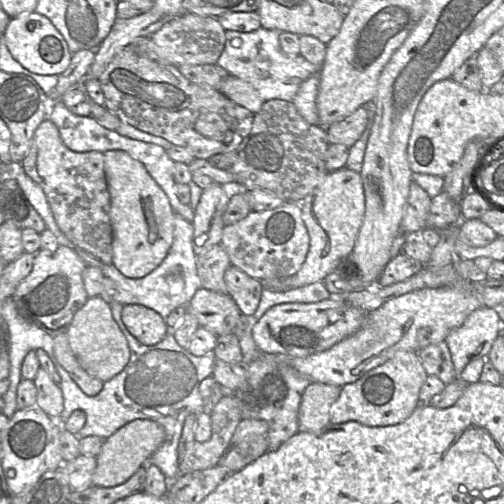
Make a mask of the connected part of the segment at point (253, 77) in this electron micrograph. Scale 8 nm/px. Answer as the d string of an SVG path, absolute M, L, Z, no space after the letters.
M263 27L252 32L225 30L224 49L216 64L229 75L250 83L264 102L271 99L292 102L302 82L312 75L319 74L322 65L309 63L300 54L284 53L279 44L281 32Z

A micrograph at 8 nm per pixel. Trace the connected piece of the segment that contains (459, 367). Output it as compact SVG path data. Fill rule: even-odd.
M481 306L471 312L464 323L452 329L445 342L449 348L456 377L475 359L486 359L495 339L501 335L502 321L498 313Z

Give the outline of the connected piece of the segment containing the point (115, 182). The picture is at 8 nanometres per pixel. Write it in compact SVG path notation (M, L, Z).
M109 150L103 156L110 197L112 264L128 278L142 278L161 264L171 247L174 212L167 195L141 162L122 150Z

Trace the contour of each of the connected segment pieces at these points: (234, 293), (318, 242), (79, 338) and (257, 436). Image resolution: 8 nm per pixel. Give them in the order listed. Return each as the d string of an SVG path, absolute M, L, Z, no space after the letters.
M230 265L225 271L224 282L227 294L235 301L241 313L246 316L254 315L263 291L261 281Z
M347 167L330 172L300 203L309 234L309 250L299 271L282 280L282 291L322 282L354 248L365 213L365 194L359 172Z
M100 296L89 297L75 313L65 330L70 348L81 367L91 376L106 382L127 365L130 350L127 340L113 318L111 306Z
M242 419L218 462L228 473L242 470L268 450L269 426L266 421Z

